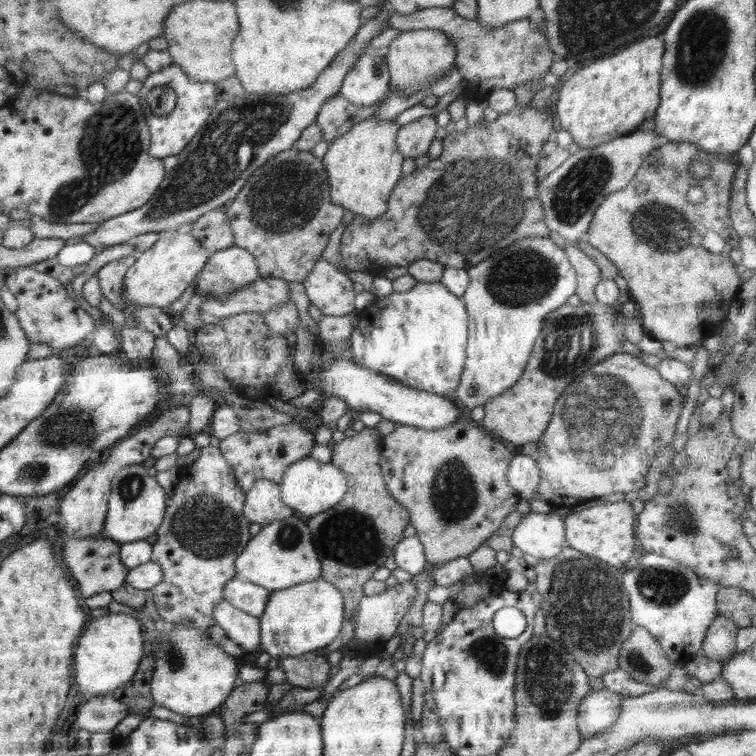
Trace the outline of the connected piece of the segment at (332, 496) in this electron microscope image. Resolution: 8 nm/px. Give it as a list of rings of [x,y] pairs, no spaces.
[[[311,456],[304,457],[291,464],[279,482],[282,502],[293,508],[294,512],[302,512],[304,516],[319,515],[324,510],[336,506],[347,491],[347,476],[337,466],[322,463]]]

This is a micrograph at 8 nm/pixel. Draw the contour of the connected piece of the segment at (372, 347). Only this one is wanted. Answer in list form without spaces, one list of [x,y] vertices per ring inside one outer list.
[[[418,282],[414,287],[408,289],[406,292],[393,291],[388,296],[381,296],[380,294],[374,301],[374,306],[364,308],[360,311],[360,321],[356,325],[354,332],[351,334],[351,354],[352,359],[356,364],[375,370],[381,375],[389,376],[390,378],[400,381],[406,386],[421,390],[422,392],[428,392],[428,394],[436,394],[436,396],[442,396],[447,398],[455,398],[455,390],[459,385],[461,374],[466,360],[466,347],[468,338],[469,318],[466,310],[466,305],[463,299],[455,294],[452,294],[442,283],[440,282]]]

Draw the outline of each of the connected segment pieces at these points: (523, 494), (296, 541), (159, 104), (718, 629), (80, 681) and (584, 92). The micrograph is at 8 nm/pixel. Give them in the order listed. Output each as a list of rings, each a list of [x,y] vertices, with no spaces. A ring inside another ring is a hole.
[[[521,452],[514,454],[507,470],[507,481],[519,492],[520,498],[530,500],[540,482],[540,471],[536,461]]]
[[[300,514],[265,524],[254,535],[235,560],[235,571],[246,580],[269,591],[279,591],[295,584],[307,583],[321,576],[321,562],[318,560],[310,530]]]
[[[174,63],[150,73],[137,94],[149,127],[150,157],[163,160],[184,150],[212,113],[218,101],[215,88],[215,82],[192,81],[182,67]]]
[[[719,615],[705,633],[701,654],[712,660],[730,660],[737,652],[738,632],[739,629],[732,620]]]
[[[108,614],[102,618],[95,618],[84,634],[78,640],[78,646],[74,648],[74,670],[76,670],[76,698],[80,698],[78,704],[82,704],[88,698],[112,694],[115,688],[132,680],[140,660],[143,656],[142,634],[140,622],[128,614]]]
[[[660,34],[580,68],[562,84],[554,116],[580,149],[607,144],[634,132],[644,120],[654,117],[660,102],[662,54],[664,40]]]

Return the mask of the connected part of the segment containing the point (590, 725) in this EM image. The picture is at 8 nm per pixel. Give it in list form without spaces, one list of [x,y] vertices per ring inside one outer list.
[[[606,688],[591,690],[578,709],[577,728],[583,739],[608,731],[620,714],[622,696]]]

